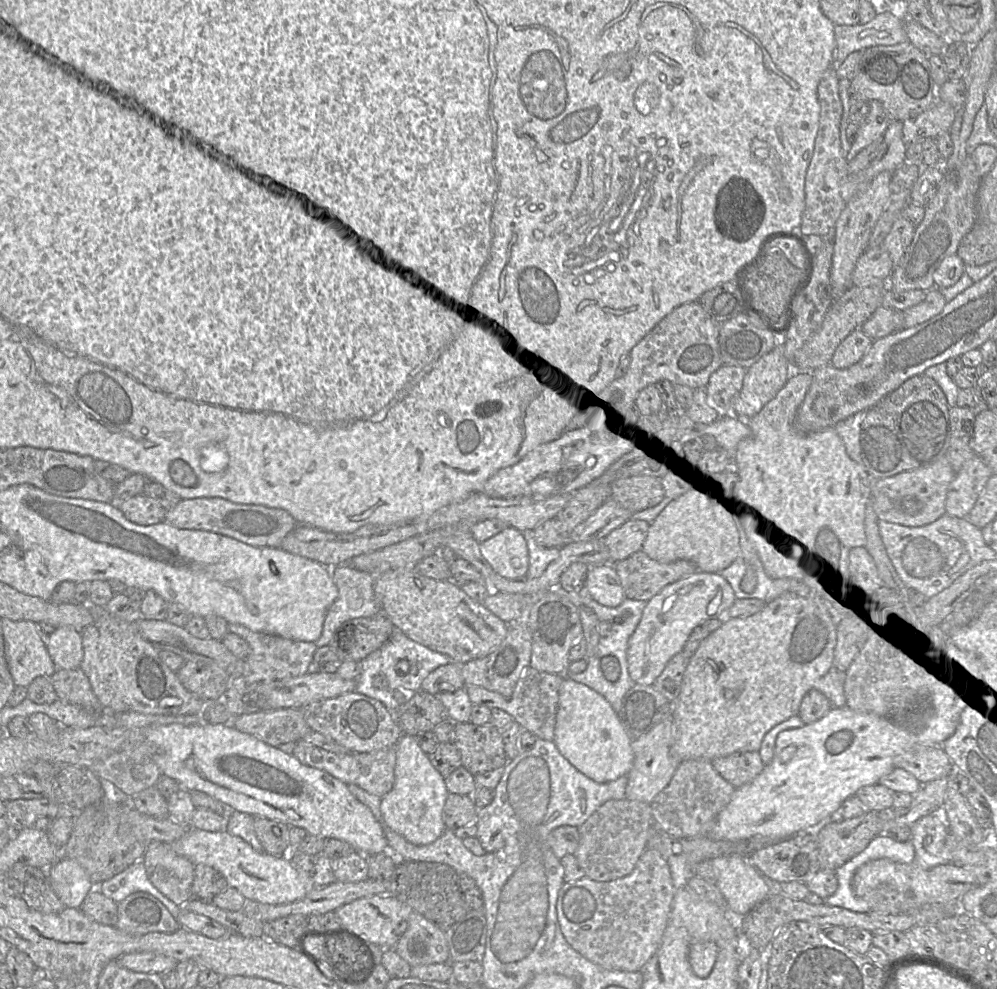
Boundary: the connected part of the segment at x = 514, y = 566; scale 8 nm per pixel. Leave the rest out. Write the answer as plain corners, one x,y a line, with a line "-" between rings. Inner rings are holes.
507,527
479,546
482,556
498,575
509,580
526,578
529,553
521,531

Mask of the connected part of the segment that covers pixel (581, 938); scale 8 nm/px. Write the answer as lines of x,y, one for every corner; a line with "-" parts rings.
646,847
632,872
624,877
599,882
584,876
577,881
564,882
557,899
557,918
566,941
586,959
607,970
640,971
660,944
674,893
666,860
657,850

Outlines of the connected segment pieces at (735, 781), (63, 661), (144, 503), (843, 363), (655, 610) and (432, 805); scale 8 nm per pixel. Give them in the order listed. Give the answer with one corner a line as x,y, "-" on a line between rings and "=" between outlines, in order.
758,751
736,752
710,761
714,769
735,788
751,782
765,766
=
72,626
54,629
47,639
47,650
57,669
77,669
83,660
81,632
=
143,494
116,503
119,510
131,522
139,525
153,525
165,521
167,510
161,504
=
861,329
852,331
836,348
831,364
838,369
849,368
861,360
873,342
=
696,573
665,586
647,601
639,624
628,640
627,663
631,679
636,684
653,685
668,661
683,650
693,629
706,619
724,619
726,610
736,600
732,587
719,573
=
402,734
396,744
395,782
391,791
381,798
385,825
411,844
431,844
446,830
443,809
448,794
445,778
434,768
416,737

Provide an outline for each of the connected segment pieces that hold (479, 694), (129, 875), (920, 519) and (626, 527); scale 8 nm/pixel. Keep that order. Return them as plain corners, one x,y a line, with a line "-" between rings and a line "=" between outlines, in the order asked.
528,666
521,673
510,698
480,686
471,685
464,688
472,704
501,709
510,714
523,730
531,732
537,738
554,742
559,688
563,680
564,677
560,674
542,672
=
143,860
136,861
125,870
96,886
103,895
116,903
135,892
147,892
157,898
178,919
182,907
163,895
149,880
=
943,456
926,467
874,481
871,504
878,520
908,527
920,527
935,522
946,514
948,486
955,473
947,456
=
629,519
604,537
612,564
622,561
635,552
642,550
649,525
644,520

